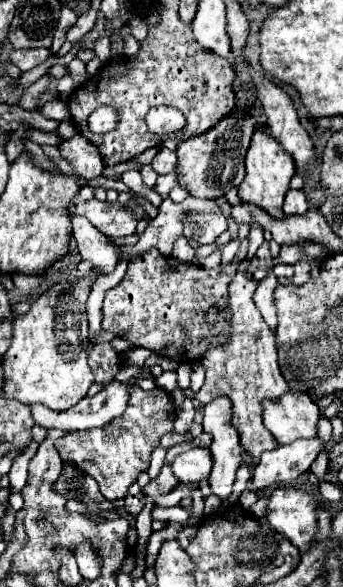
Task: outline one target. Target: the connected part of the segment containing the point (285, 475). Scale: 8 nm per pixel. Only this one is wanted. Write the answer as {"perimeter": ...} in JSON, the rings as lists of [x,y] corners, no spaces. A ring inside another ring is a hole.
{"perimeter":[[[314,436],[298,438],[290,444],[278,444],[278,448],[266,450],[252,474],[254,488],[264,490],[274,486],[274,482],[294,480],[310,468],[322,448],[324,440],[320,436]]]}

